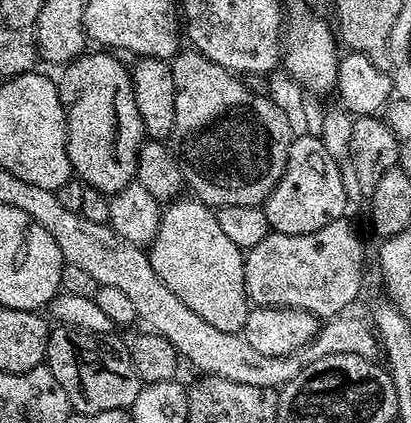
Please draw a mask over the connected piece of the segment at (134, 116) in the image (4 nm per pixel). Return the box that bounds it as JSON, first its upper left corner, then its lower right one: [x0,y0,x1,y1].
[57,51,144,195]

